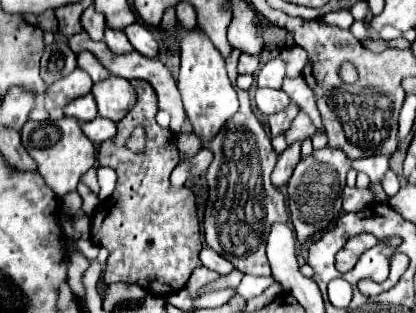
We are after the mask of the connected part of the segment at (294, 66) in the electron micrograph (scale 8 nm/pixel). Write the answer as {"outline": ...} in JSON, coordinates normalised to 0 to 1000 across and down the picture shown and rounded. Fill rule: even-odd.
{"outline":[[[702,147],[702,153],[683,153],[673,166],[673,179],[692,198],[692,249],[712,249],[712,243],[726,243],[731,230],[731,211],[740,204],[740,173],[731,173],[731,153],[721,147]]]}

